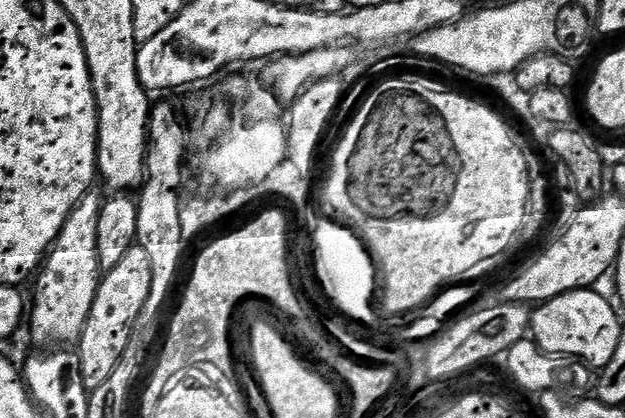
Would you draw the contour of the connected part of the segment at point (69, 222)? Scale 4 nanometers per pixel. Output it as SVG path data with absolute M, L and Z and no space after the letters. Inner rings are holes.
M87 194L81 202L72 210L72 214L68 214L68 218L64 222L64 226L60 230L60 234L54 239L54 243L50 245L49 252L44 257L44 263L37 273L34 284L34 300L32 296L32 303L28 308L28 328L30 324L30 336L36 343L42 344L38 346L74 346L77 345L78 340L82 337L84 326L88 322L88 310L92 310L92 298L96 298L96 290L98 289L98 281L100 279L100 269L98 267L98 255L96 254L96 218L102 209L102 200L99 197L94 197L94 194Z

